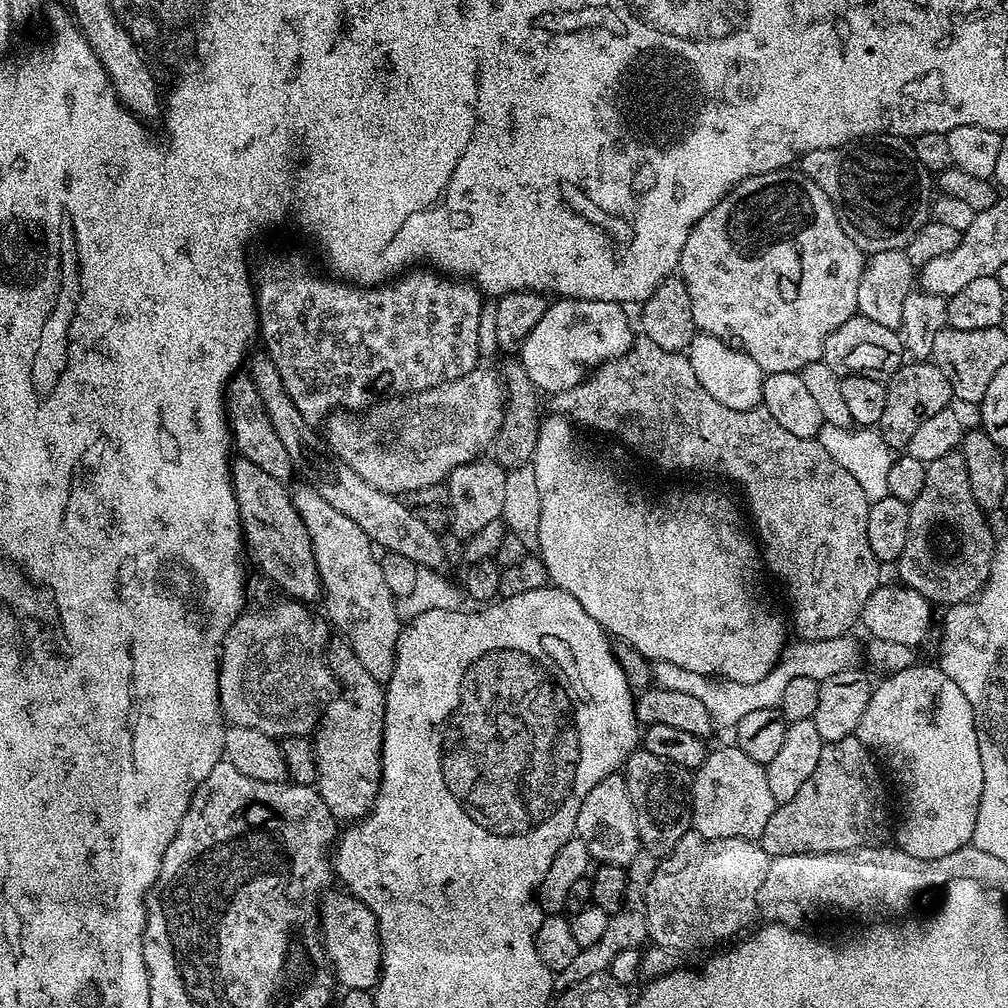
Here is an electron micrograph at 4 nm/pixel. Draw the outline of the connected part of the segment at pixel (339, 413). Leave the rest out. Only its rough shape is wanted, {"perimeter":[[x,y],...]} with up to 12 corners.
{"perimeter":[[478,366],[437,388],[337,410],[326,443],[383,492],[481,459],[506,388]]}

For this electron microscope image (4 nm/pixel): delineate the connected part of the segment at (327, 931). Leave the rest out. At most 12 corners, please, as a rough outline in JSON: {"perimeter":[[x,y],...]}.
{"perimeter":[[347,890],[320,902],[320,939],[341,989],[380,979],[376,915]]}

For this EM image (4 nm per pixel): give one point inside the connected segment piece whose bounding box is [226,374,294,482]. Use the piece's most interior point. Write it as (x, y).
(253, 434)

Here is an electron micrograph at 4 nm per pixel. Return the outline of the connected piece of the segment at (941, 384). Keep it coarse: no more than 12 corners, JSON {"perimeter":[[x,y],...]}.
{"perimeter":[[905,362],[886,384],[878,425],[907,449],[926,418],[949,407],[950,382],[931,362]]}

